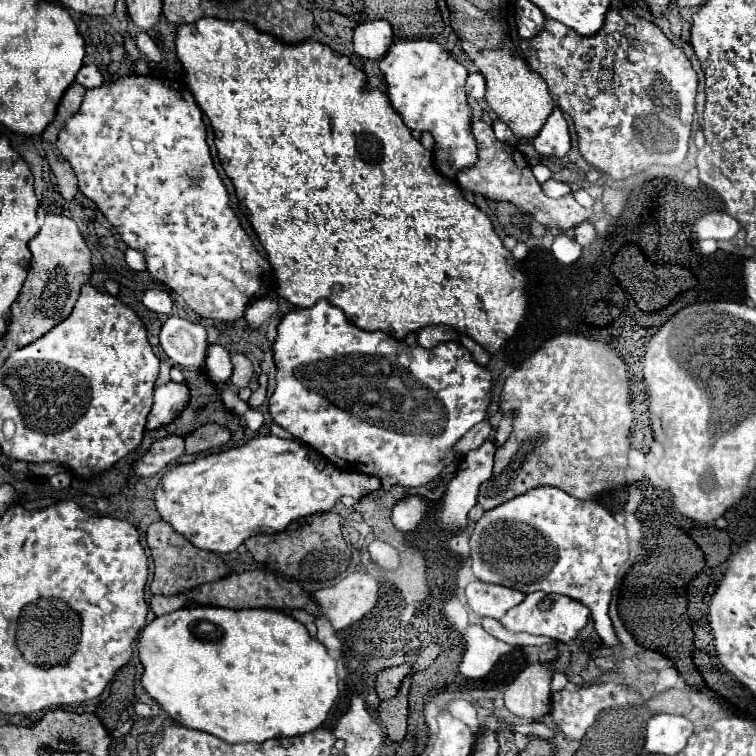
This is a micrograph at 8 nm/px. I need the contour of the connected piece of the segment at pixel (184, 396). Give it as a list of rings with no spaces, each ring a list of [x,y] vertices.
[[[166,383],[154,391],[154,405],[147,418],[146,428],[154,430],[174,421],[188,405],[190,391],[184,383]]]

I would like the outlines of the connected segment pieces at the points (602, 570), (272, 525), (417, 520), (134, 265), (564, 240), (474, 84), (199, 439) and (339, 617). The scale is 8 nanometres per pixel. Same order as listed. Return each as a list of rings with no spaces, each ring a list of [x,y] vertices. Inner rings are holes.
[[[554,487],[532,489],[522,497],[514,497],[512,501],[506,501],[486,511],[484,517],[476,523],[476,529],[470,537],[470,547],[472,547],[472,571],[476,579],[514,587],[526,595],[534,591],[544,591],[572,597],[590,609],[600,643],[608,649],[622,647],[610,621],[608,605],[612,600],[612,587],[615,587],[618,581],[619,569],[626,561],[628,537],[624,525],[618,525],[612,513],[604,509],[600,503],[578,501],[564,493],[562,489]]]
[[[256,435],[240,447],[232,447],[212,455],[202,455],[190,463],[166,471],[154,491],[154,503],[162,521],[172,525],[172,529],[186,537],[194,547],[214,553],[230,553],[236,551],[252,535],[278,533],[284,531],[298,517],[332,509],[332,505],[342,495],[360,499],[366,493],[378,489],[382,489],[382,481],[378,477],[358,471],[338,469],[336,483],[336,467],[332,467],[322,455],[306,447],[302,441],[286,441],[274,435]]]
[[[418,495],[404,497],[392,509],[392,523],[394,523],[394,527],[398,531],[402,531],[402,533],[414,531],[422,523],[428,507],[430,507],[430,503],[424,497],[418,497]]]
[[[128,249],[126,251],[126,263],[134,271],[146,271],[146,257],[136,249]]]
[[[560,231],[560,233],[556,235],[556,239],[554,239],[552,253],[554,253],[554,257],[556,257],[560,263],[570,265],[570,263],[574,263],[574,261],[580,259],[582,247],[580,247],[568,233]]]
[[[470,73],[466,79],[466,93],[472,95],[476,101],[484,97],[484,77],[480,73]]]
[[[202,425],[194,433],[186,435],[186,453],[200,453],[208,451],[220,445],[226,445],[230,441],[230,431],[222,425]]]
[[[350,573],[334,587],[312,593],[322,617],[326,617],[336,631],[342,631],[364,615],[368,615],[378,603],[378,583],[368,573]]]

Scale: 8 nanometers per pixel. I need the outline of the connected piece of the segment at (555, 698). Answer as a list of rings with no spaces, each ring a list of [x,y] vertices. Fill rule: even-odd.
[[[614,681],[612,683],[600,683],[600,685],[594,683],[588,687],[568,683],[562,693],[552,695],[552,713],[550,715],[568,739],[582,739],[586,729],[594,723],[594,719],[600,711],[610,709],[610,707],[622,707],[628,703],[642,703],[642,697],[638,693],[630,691],[628,687],[620,685],[620,683],[614,683]]]

